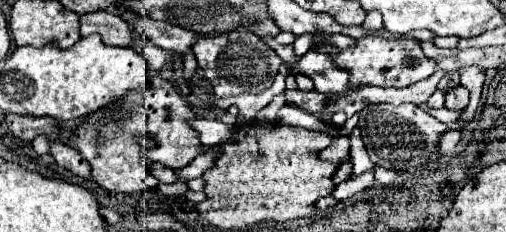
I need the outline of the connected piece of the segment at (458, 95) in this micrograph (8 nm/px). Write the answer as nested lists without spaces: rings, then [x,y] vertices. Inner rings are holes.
[[[454,87],[452,91],[448,91],[446,93],[446,107],[448,109],[456,109],[456,111],[462,111],[462,109],[466,109],[466,105],[468,105],[468,91],[466,91],[466,87]]]

